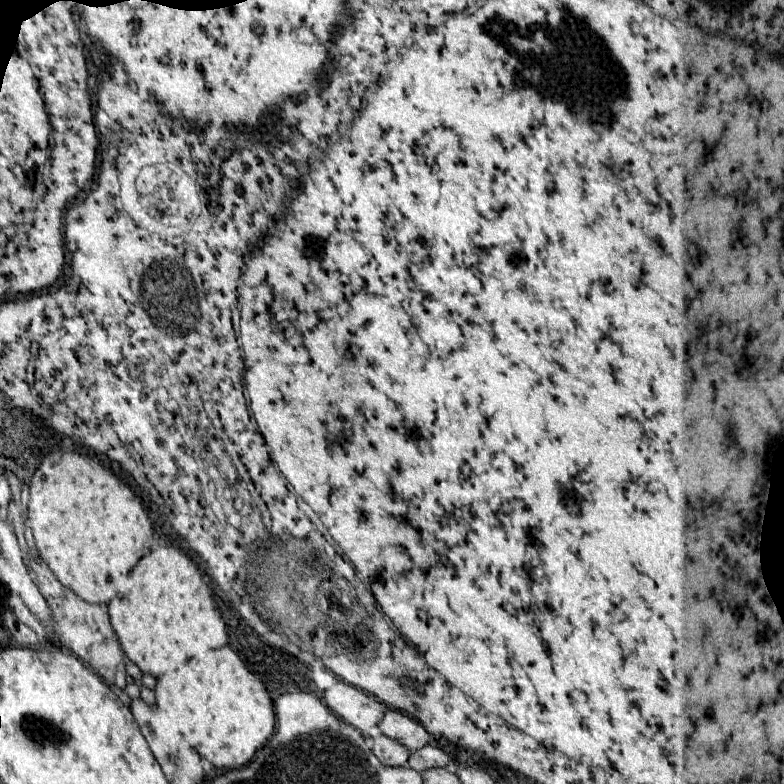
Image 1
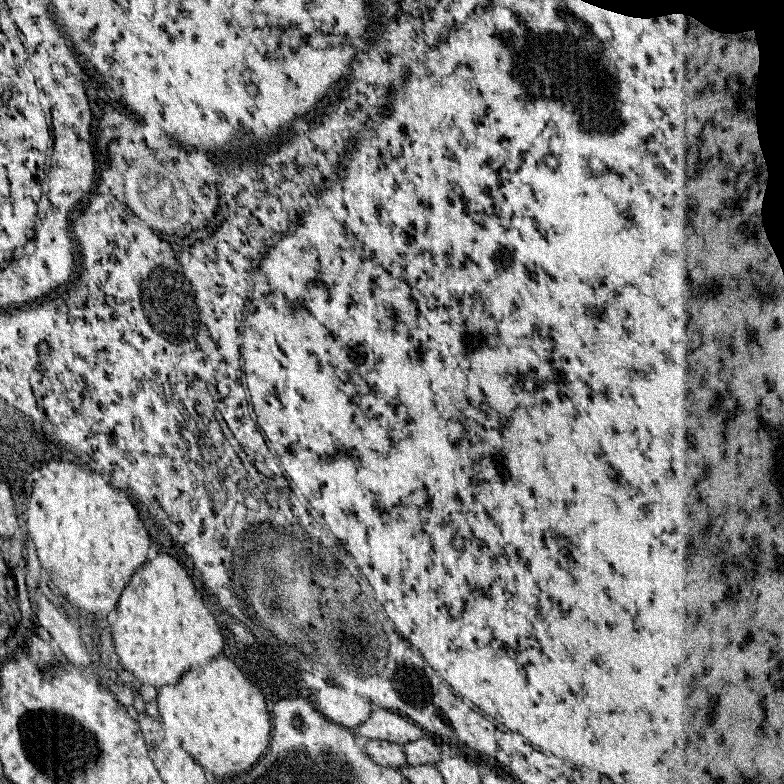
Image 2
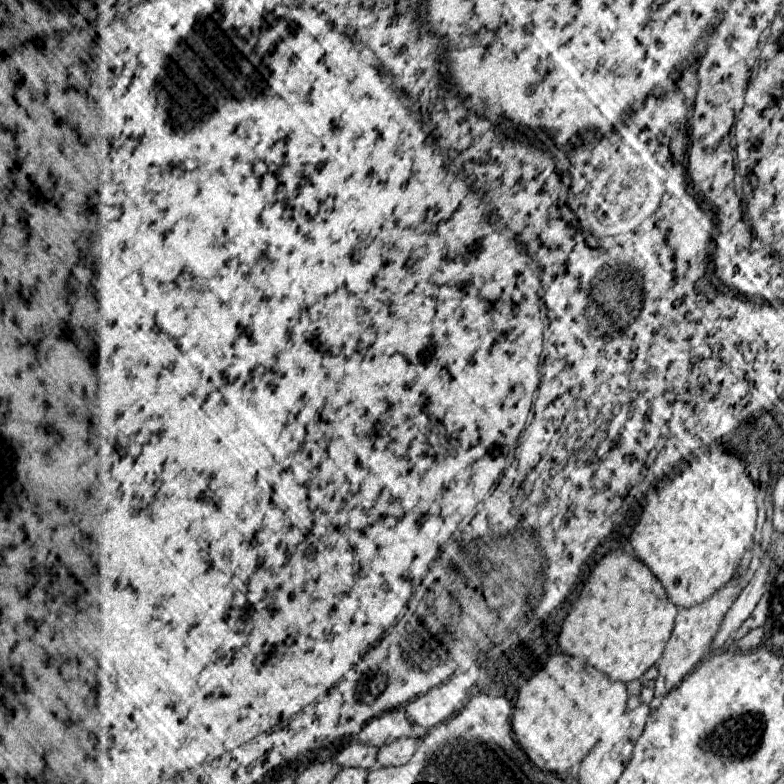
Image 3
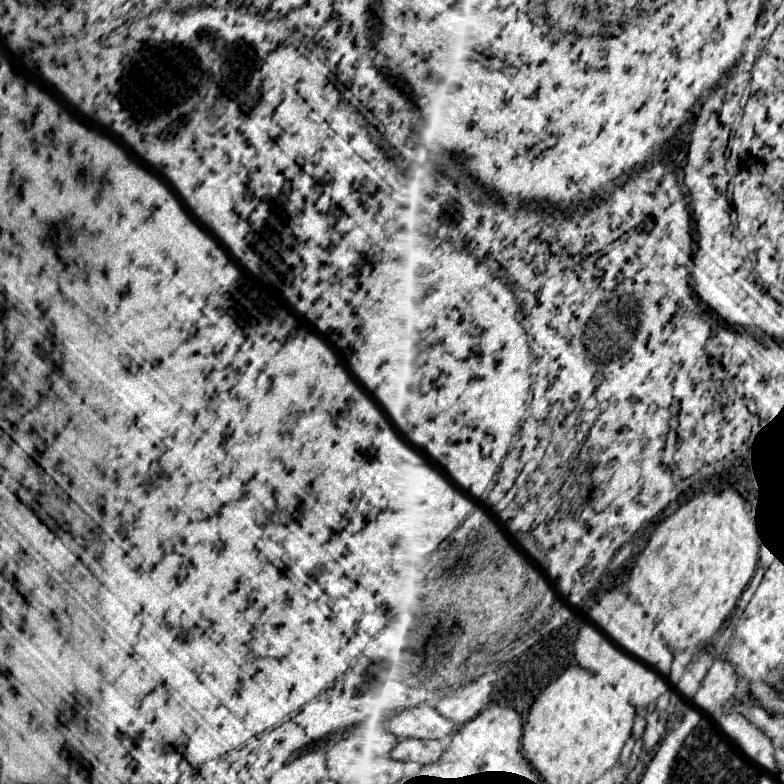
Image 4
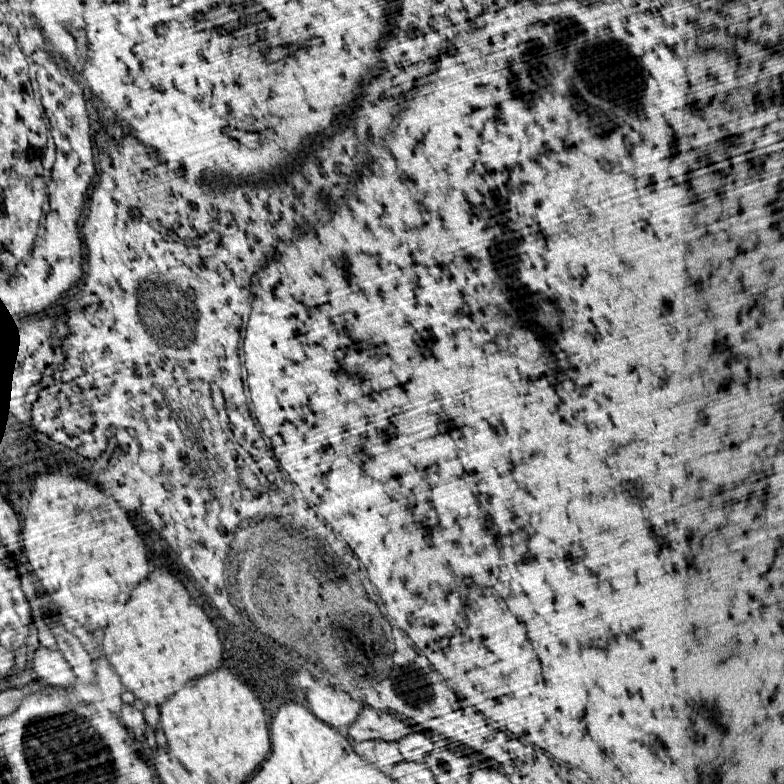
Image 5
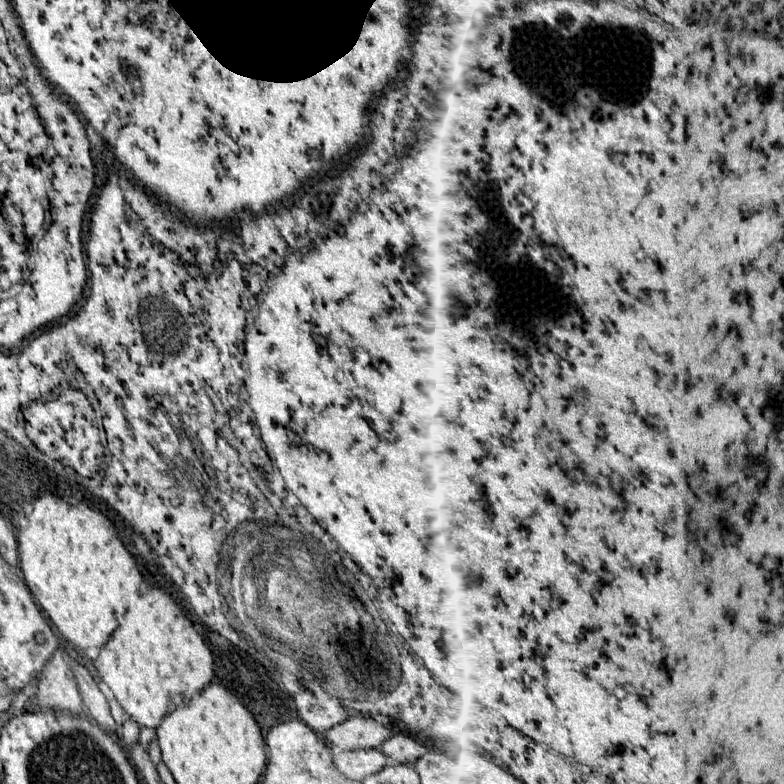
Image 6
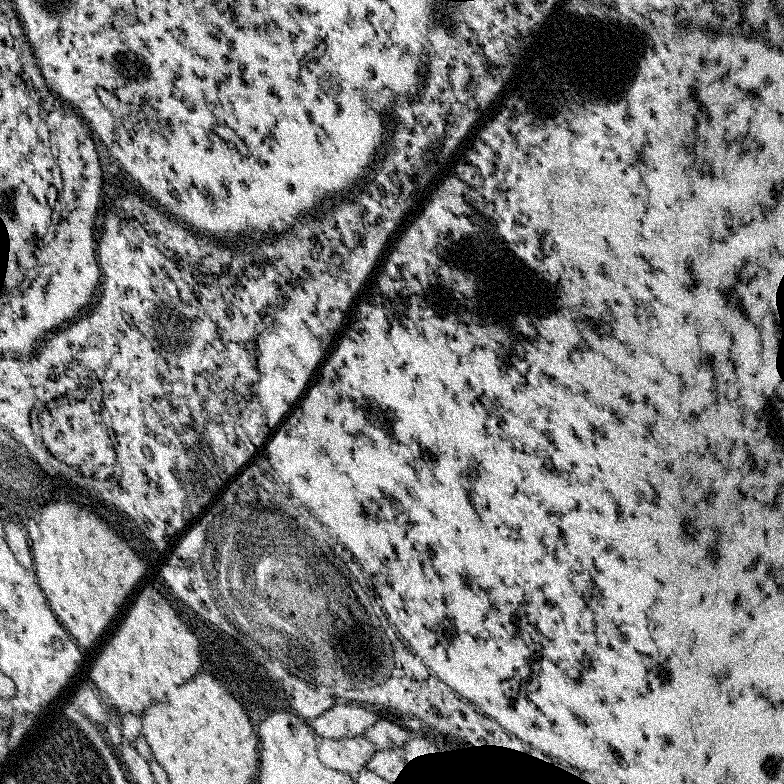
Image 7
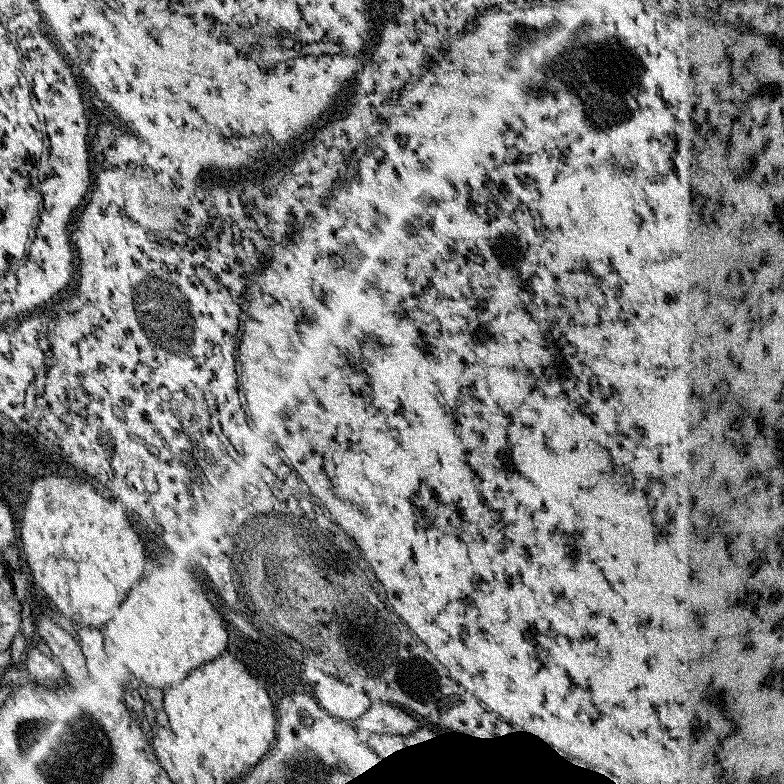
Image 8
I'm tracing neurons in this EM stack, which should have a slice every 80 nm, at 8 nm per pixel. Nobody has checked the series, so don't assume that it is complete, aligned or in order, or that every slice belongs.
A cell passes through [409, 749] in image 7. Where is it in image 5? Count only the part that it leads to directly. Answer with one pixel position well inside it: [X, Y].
[452, 772]

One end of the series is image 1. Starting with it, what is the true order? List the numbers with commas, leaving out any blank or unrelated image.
1, 3, 2, 8, 5, 4, 6, 7

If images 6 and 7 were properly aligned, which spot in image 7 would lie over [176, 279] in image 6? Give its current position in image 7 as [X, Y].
[185, 278]

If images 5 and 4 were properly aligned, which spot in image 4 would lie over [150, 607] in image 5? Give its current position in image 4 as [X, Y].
[622, 623]

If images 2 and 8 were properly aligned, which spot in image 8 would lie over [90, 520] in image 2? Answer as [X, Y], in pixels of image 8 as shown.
[85, 527]

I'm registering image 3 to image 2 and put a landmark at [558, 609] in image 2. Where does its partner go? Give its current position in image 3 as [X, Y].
[225, 609]

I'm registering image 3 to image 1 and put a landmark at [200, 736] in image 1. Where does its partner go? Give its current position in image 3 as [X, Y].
[583, 736]

